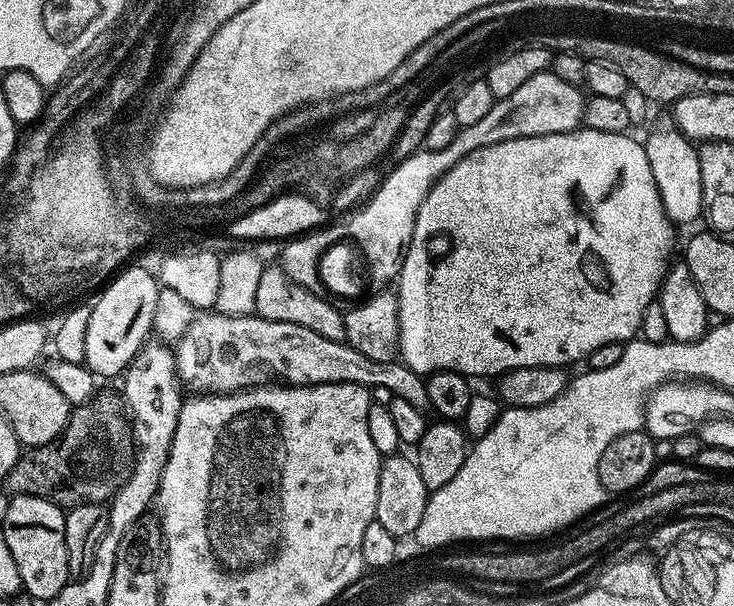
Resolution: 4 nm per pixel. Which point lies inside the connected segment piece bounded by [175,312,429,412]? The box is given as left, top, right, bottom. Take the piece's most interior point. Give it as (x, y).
(219, 353)

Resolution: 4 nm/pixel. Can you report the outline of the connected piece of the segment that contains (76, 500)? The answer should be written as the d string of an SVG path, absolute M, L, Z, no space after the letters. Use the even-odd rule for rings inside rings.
M103 392L94 396L89 404L79 405L84 412L82 424L74 418L74 424L68 424L54 442L27 449L2 481L3 491L12 496L46 498L65 510L111 501L118 487L112 455L123 440L129 439L130 424L122 415L121 397Z

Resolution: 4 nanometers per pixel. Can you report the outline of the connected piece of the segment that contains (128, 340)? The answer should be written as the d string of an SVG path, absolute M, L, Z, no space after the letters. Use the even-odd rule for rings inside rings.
M127 268L113 275L103 291L95 297L97 300L92 304L90 326L86 326L84 363L98 378L119 377L153 331L154 306L158 306L161 285L157 277L153 273L151 276L146 269Z

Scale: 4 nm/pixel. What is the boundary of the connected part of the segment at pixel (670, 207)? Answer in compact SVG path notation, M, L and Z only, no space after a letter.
M667 127L654 129L648 137L643 137L642 143L646 158L650 158L650 174L654 174L664 213L673 225L692 224L701 219L704 210L700 154L697 145L681 135L676 127Z

